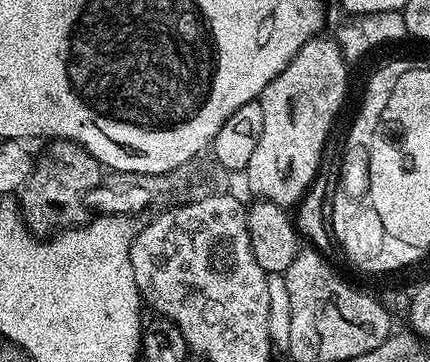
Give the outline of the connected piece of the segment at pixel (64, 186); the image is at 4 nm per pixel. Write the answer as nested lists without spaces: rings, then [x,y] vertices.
[[[53,140],[52,145],[44,154],[35,158],[32,174],[23,189],[18,194],[18,205],[22,210],[25,225],[32,230],[35,236],[47,239],[57,231],[77,229],[79,225],[87,225],[90,220],[90,210],[84,204],[84,196],[100,181],[102,166],[99,161],[87,153],[81,145],[75,145],[72,141]]]

